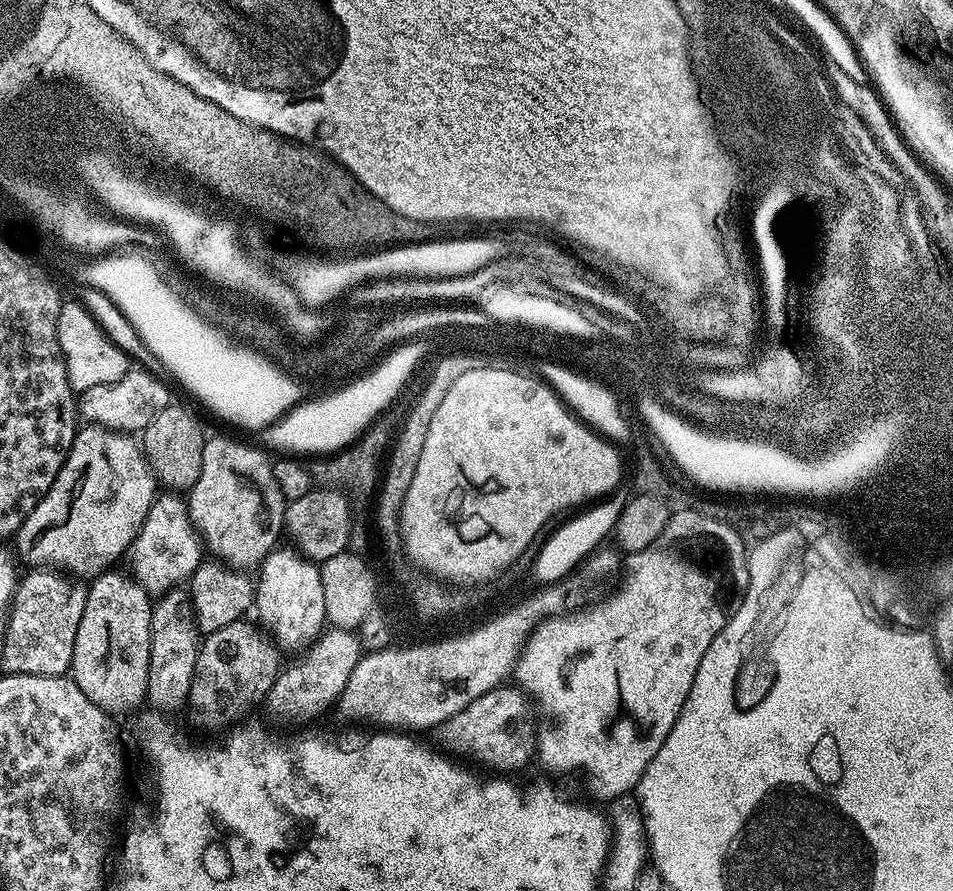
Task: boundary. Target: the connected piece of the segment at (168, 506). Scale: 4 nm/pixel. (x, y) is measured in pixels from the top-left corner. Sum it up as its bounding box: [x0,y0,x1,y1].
[130,494,202,594]

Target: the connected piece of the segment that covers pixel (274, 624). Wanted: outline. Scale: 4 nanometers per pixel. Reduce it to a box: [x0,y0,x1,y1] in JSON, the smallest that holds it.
[254,546,326,650]

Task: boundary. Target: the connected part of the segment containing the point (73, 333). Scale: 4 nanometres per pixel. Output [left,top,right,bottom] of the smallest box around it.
[58,299,130,393]

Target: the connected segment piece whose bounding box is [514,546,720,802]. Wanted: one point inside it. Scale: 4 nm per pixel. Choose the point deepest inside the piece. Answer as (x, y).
(611, 685)

